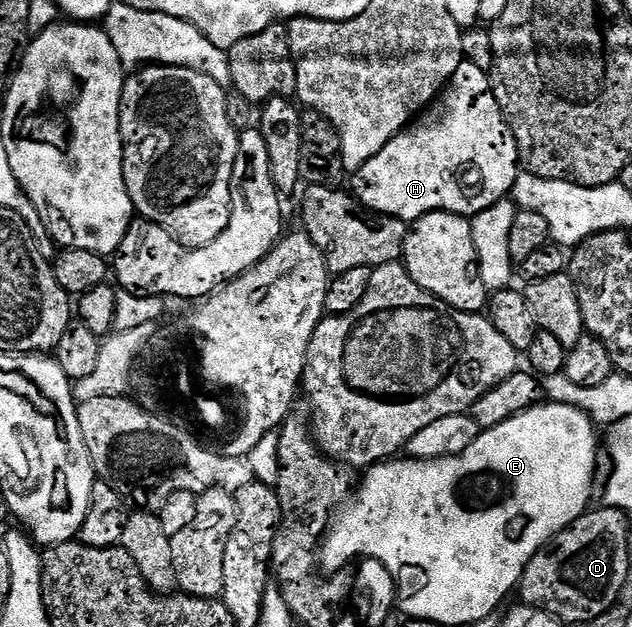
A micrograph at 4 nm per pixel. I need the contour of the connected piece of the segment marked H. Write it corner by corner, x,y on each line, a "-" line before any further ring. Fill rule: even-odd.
467,61
460,63
452,75
451,83
431,104
431,111
436,119
427,123
424,117
417,118
351,176
353,187
351,190
369,211
374,211
377,215
392,215
396,219
405,221
415,221
432,211
452,211
456,215
471,217
492,203
498,202
499,199
505,198
511,192
516,179
516,175
512,173
509,175
444,175
444,171
456,171
463,163
472,167
476,159
484,159
487,155
492,155
496,163
505,163
506,166
514,168
517,166
516,142
508,136
508,123
504,119
504,114
500,112
499,105
496,104
489,72
478,69
478,65

